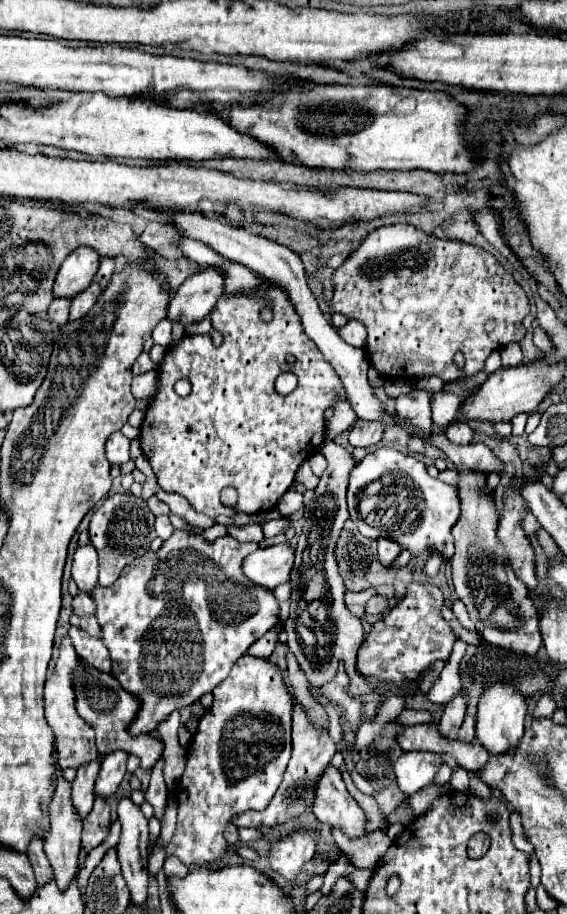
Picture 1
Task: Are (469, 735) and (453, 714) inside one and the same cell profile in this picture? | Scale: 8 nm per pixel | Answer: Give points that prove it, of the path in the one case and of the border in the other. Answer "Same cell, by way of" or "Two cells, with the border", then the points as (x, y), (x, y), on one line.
Two cells, with the border (459, 739), (459, 730), (463, 724), (466, 714)

